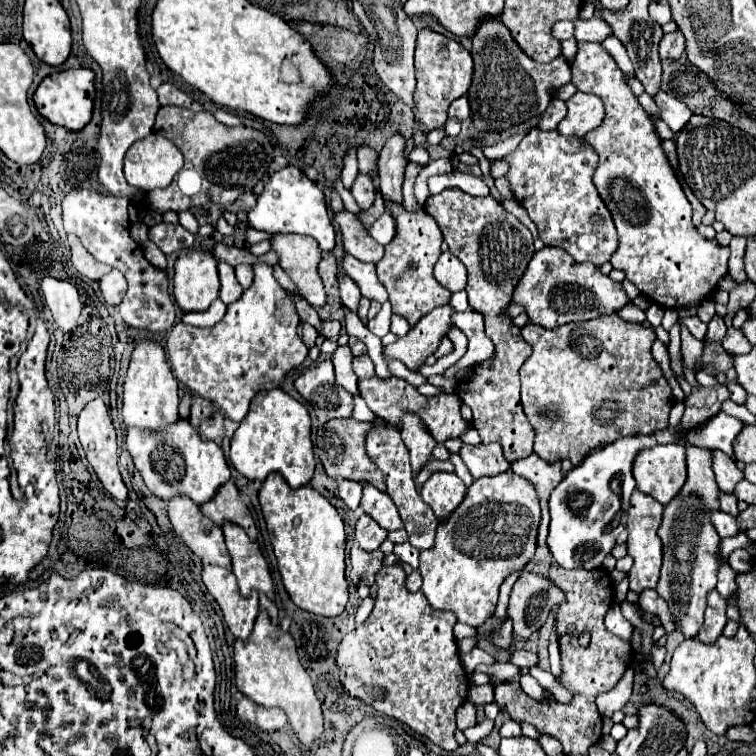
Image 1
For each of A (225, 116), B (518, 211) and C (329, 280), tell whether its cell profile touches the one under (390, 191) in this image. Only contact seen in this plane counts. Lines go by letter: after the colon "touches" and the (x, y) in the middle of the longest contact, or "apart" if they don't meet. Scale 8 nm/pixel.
A: apart
B: apart
C: apart

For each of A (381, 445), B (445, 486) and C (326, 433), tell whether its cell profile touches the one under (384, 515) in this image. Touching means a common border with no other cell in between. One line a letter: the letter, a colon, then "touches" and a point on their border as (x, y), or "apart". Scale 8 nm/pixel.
A: touches (396, 507)
B: apart
C: touches (374, 485)

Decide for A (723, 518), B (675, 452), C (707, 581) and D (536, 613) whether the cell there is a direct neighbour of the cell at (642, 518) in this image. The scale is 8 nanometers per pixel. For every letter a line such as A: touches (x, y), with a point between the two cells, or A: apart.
A: apart
B: touches (650, 495)
C: touches (662, 546)
D: apart

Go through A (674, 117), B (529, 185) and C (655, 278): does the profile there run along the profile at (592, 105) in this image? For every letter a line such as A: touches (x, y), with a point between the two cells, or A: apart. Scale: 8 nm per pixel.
A: apart
B: touches (568, 135)
C: touches (603, 108)

